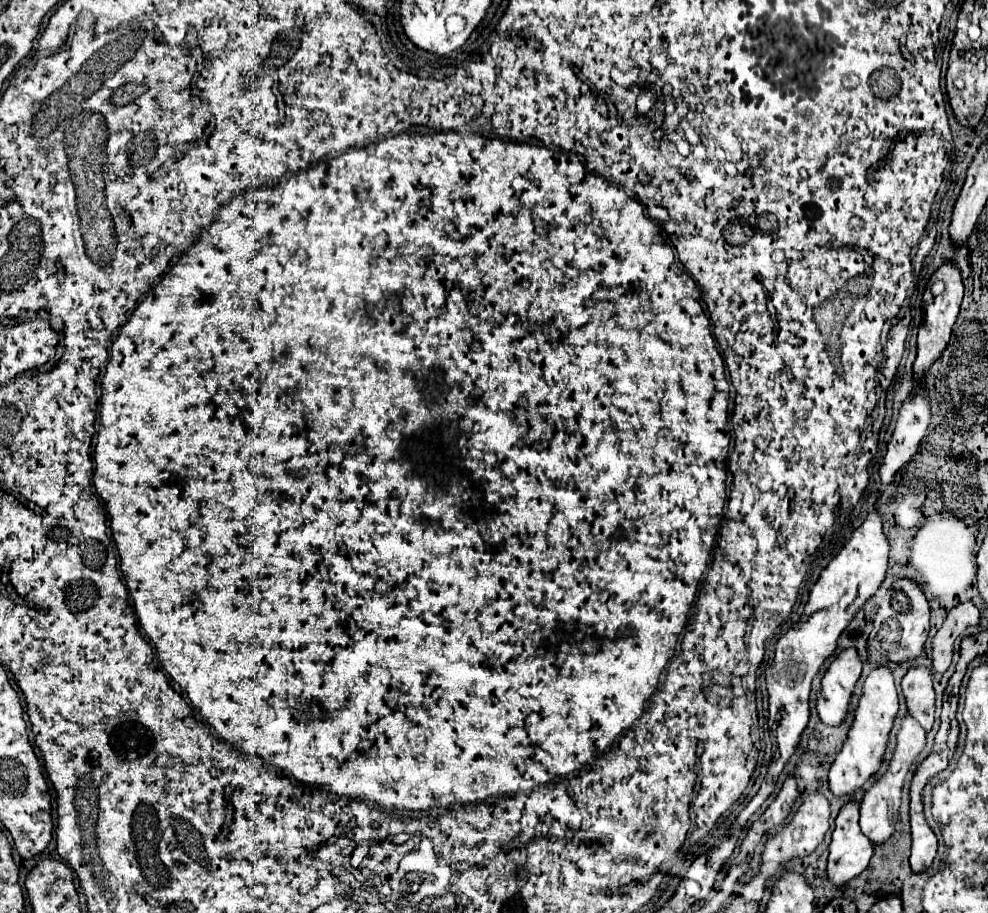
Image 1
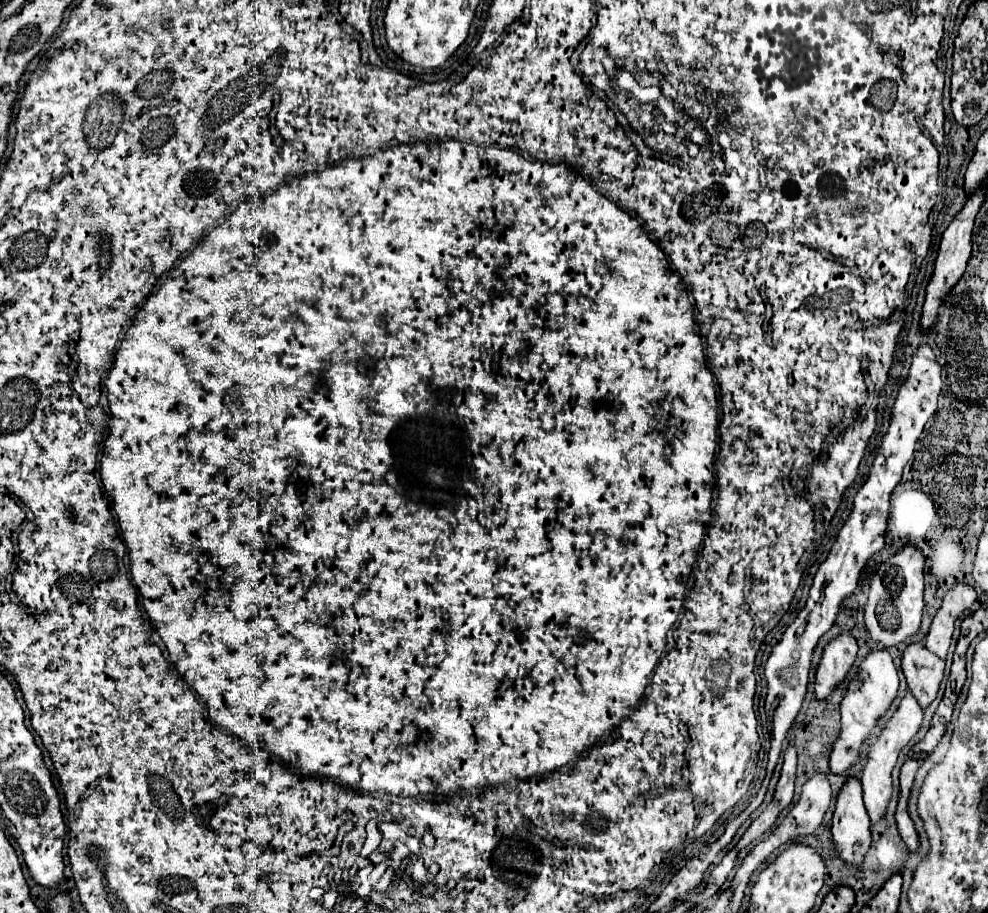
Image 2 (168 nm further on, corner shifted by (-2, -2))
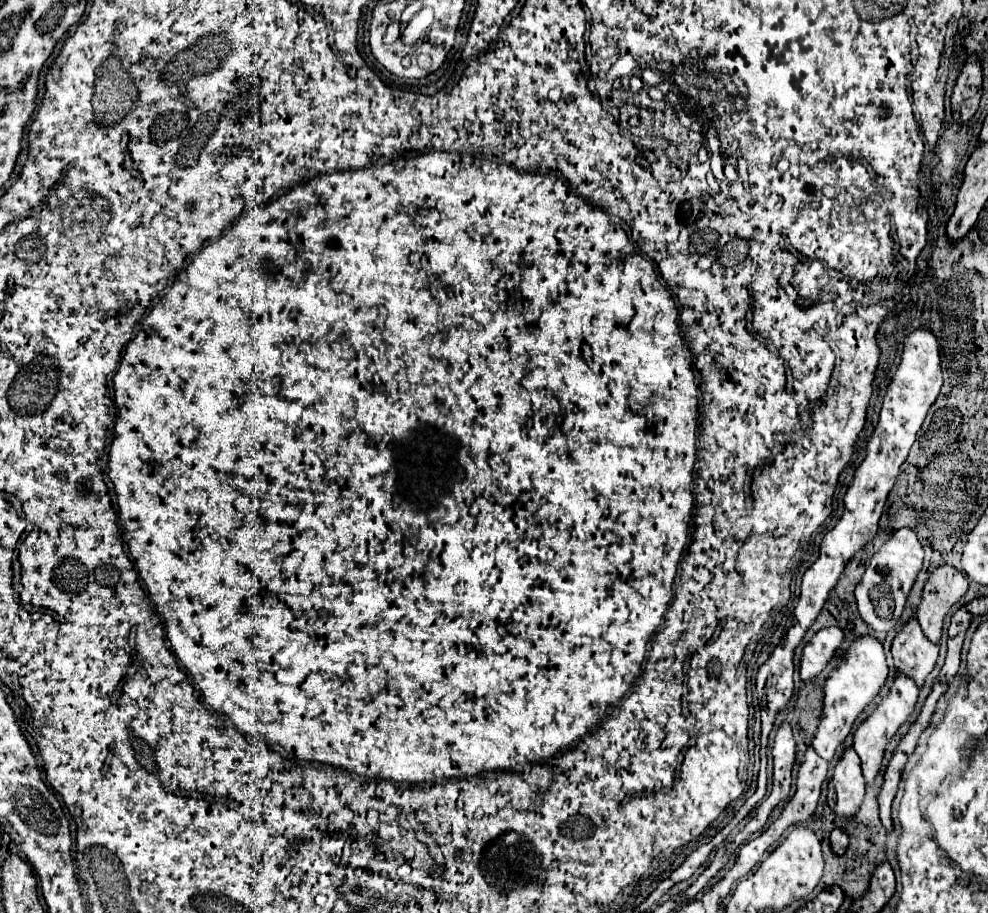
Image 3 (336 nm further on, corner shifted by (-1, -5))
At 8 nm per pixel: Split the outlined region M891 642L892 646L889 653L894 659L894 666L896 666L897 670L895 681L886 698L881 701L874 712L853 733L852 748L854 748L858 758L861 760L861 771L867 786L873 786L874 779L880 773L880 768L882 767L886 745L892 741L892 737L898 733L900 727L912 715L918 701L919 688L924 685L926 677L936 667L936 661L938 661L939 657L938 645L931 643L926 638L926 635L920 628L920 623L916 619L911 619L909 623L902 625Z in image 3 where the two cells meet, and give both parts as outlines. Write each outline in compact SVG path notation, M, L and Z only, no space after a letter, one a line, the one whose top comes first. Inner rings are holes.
M916 619L902 625L891 642L889 653L896 670L913 679L916 686L921 688L936 667L938 645L926 638Z
M897 671L889 694L853 733L852 748L854 748L854 751L858 754L858 758L861 760L861 771L867 786L873 786L874 779L876 779L880 773L880 768L882 767L882 759L884 759L886 745L892 741L892 737L898 733L900 727L902 727L902 725L908 721L908 717L912 715L916 702L918 701L918 695L919 687L916 686L914 680Z

